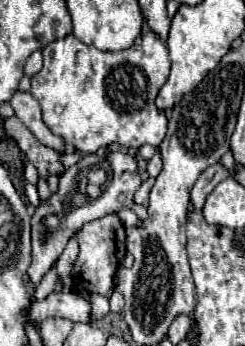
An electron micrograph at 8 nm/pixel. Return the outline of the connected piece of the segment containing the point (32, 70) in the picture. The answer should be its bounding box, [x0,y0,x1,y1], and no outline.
[25,51,43,77]

